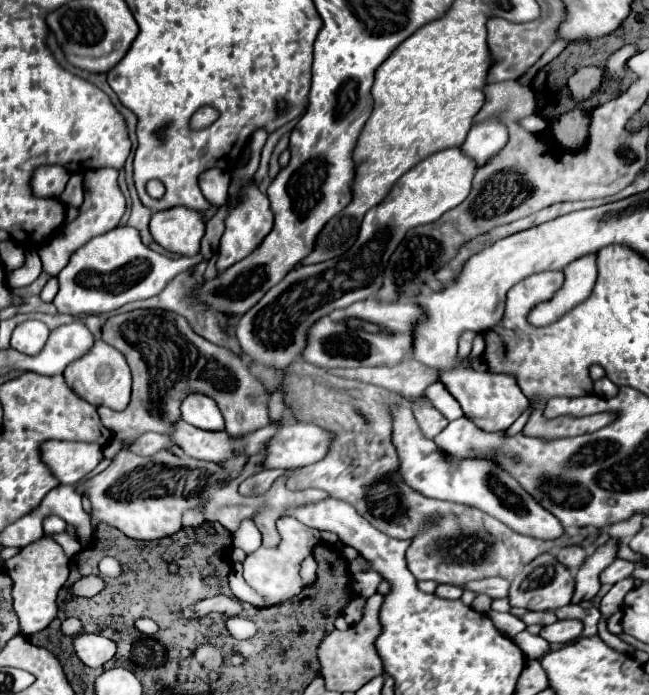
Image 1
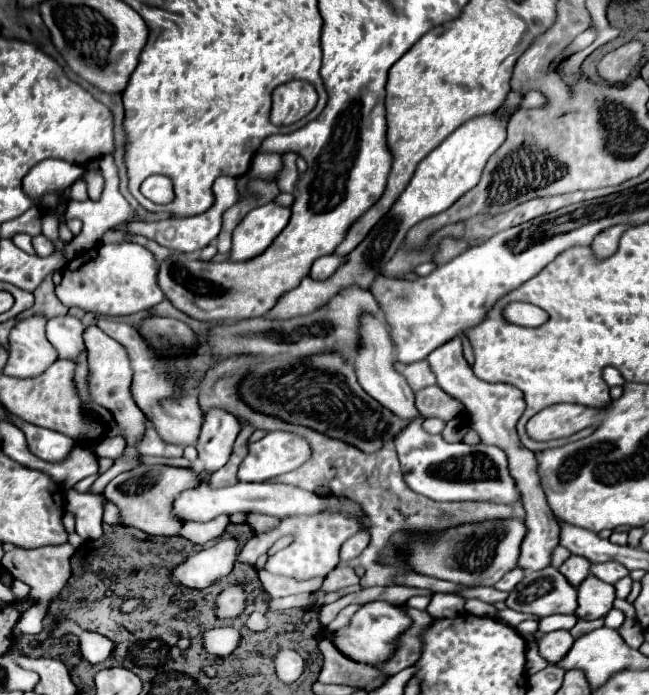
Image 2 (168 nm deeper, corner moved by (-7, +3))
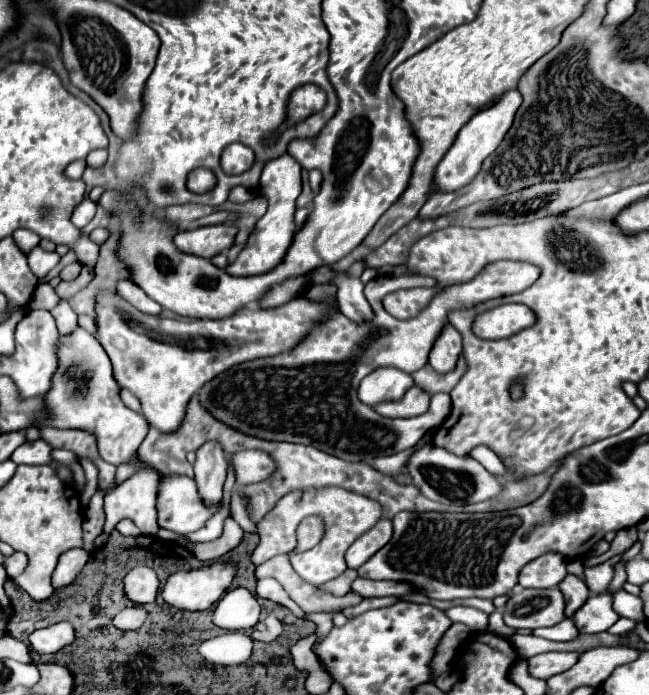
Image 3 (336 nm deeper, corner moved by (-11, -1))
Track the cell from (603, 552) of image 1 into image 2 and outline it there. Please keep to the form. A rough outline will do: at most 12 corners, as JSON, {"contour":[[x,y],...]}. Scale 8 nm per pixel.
{"contour":[[586,577],[578,587],[576,617],[604,617],[614,587]]}

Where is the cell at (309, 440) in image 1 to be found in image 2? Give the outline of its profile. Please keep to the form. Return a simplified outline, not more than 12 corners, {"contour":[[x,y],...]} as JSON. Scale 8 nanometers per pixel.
{"contour":[[274,431],[248,447],[238,481],[262,483],[310,455],[298,435]]}

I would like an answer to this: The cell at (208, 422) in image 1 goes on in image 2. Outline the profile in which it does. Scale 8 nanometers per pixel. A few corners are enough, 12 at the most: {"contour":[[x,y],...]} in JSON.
{"contour":[[208,411],[196,451],[204,471],[226,465],[238,433],[236,417]]}

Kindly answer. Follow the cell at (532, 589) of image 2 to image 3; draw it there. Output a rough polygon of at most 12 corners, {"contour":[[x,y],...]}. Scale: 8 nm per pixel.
{"contour":[[520,589],[504,605],[514,629],[552,627],[566,619],[564,595]]}

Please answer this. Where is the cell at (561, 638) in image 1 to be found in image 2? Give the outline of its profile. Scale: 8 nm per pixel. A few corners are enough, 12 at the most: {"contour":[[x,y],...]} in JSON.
{"contour":[[552,631],[538,639],[538,653],[556,665],[572,649],[570,631]]}

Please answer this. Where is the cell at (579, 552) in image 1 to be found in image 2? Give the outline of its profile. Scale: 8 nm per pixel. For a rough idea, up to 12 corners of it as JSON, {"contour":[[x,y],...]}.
{"contour":[[570,555],[558,569],[572,587],[590,575],[590,561]]}

